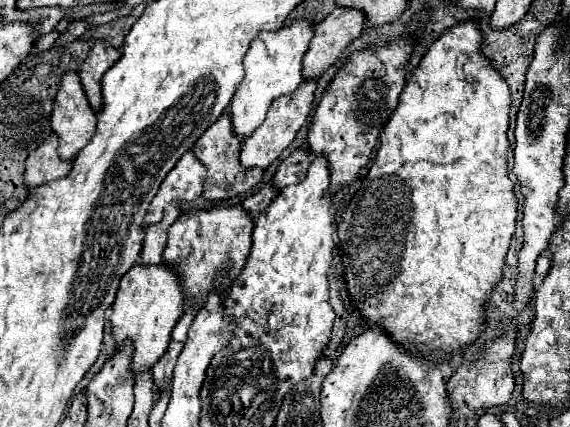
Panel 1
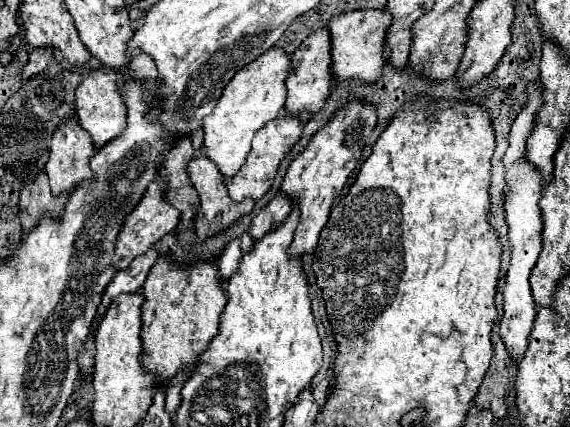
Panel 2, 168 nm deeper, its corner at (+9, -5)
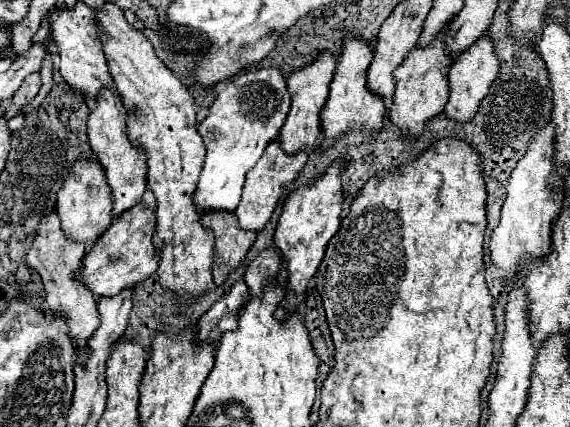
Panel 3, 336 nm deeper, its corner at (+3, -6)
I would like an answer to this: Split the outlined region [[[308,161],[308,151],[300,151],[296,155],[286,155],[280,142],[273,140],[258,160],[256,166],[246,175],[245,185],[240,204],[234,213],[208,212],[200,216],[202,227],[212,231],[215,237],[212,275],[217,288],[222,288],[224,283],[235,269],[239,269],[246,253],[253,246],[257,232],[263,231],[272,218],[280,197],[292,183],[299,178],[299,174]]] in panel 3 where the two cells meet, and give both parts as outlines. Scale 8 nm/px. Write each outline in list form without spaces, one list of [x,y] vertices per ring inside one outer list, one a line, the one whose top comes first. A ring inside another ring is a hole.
[[[273,140],[269,143],[267,149],[262,154],[262,158],[258,160],[256,166],[251,171],[248,171],[246,175],[241,201],[234,212],[236,219],[238,219],[240,229],[254,232],[263,231],[266,224],[272,218],[280,197],[299,178],[299,174],[303,171],[307,161],[307,150],[300,151],[296,155],[286,155],[280,142]]]
[[[224,211],[205,213],[200,223],[215,237],[212,275],[217,288],[222,288],[228,275],[241,267],[257,232],[243,231],[236,215]]]

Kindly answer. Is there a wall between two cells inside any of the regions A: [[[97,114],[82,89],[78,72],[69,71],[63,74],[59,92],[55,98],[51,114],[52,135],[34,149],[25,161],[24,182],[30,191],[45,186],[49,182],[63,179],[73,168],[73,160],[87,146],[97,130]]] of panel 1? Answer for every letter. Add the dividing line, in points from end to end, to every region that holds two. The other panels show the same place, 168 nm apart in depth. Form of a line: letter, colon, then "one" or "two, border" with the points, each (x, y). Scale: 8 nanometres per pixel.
A: two, border (52, 134), (57, 138), (58, 145), (56, 150), (58, 155), (63, 160), (71, 162)

